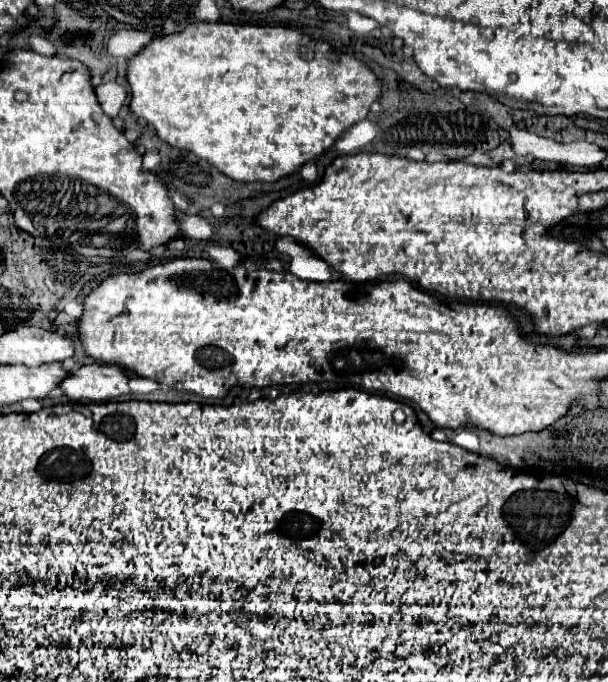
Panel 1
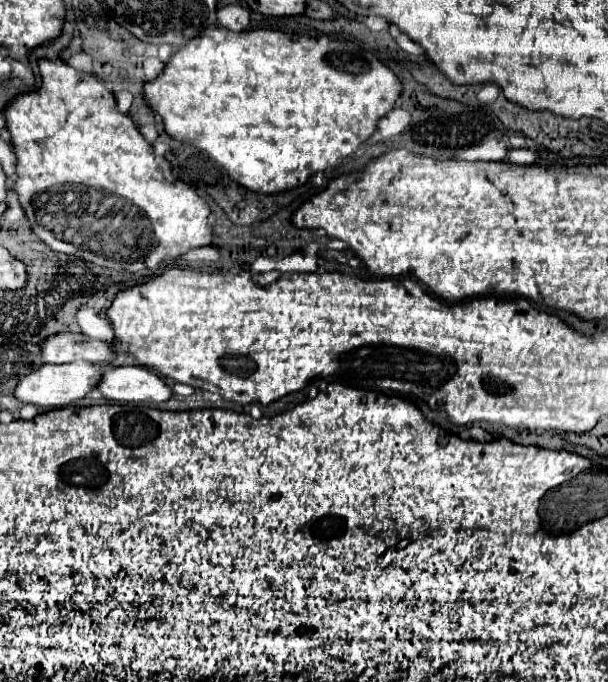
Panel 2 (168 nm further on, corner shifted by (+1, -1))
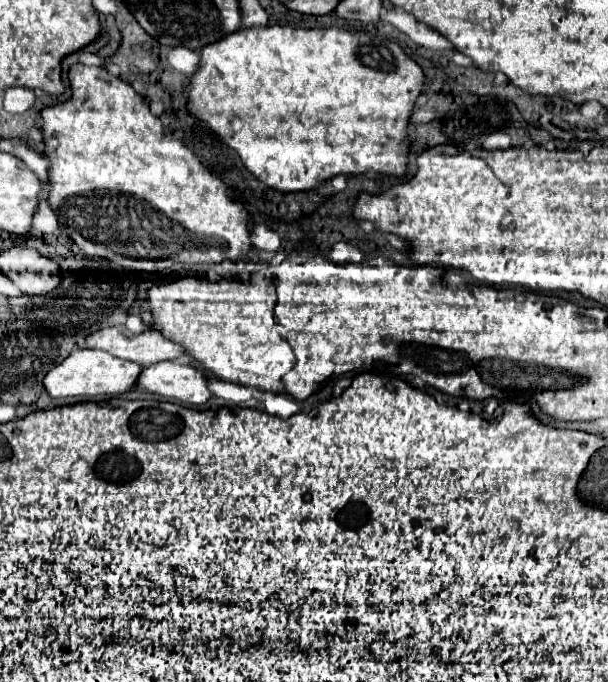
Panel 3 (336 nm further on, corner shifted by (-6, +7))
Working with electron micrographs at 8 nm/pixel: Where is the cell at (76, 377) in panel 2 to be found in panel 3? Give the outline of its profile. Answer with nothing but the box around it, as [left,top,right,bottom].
[43,350,141,398]

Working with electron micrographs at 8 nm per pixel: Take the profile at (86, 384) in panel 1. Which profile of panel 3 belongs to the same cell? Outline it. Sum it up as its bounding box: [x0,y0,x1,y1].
[135,362,211,406]

